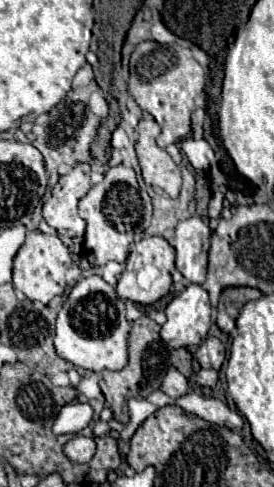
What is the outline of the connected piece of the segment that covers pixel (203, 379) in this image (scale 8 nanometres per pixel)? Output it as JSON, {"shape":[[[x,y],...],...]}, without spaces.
{"shape":[[[200,370],[200,372],[196,374],[196,384],[198,384],[198,386],[214,388],[216,380],[218,380],[218,372],[216,372],[216,370]]]}

